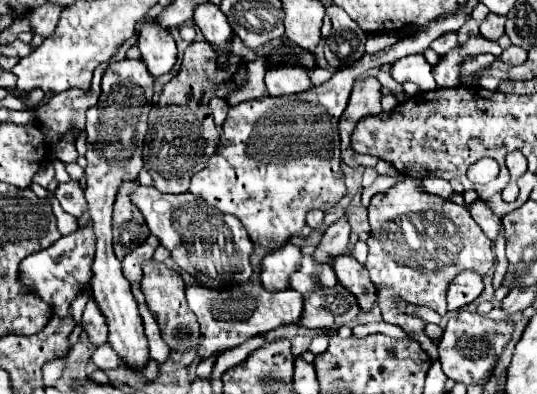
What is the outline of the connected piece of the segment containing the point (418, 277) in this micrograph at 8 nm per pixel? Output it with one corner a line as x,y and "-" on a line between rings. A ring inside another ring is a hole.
403,178
389,192
373,196
369,204
369,224
373,232
369,232
367,240
369,258
365,268
371,274
371,282
377,286
377,306
381,308
383,320
399,326
421,344
431,360
437,360
437,346
431,344
423,332
427,322
419,316
401,312
395,300
403,300
411,306
427,306
445,316
445,296
451,280
463,270
473,270
479,276
485,276
495,264
491,250
493,242
483,236
483,230
475,224
465,206
447,202
433,194
421,194
415,188
415,178
-
405,196
415,196
415,200
409,200
407,204
-
405,226
415,228
415,238
405,232

